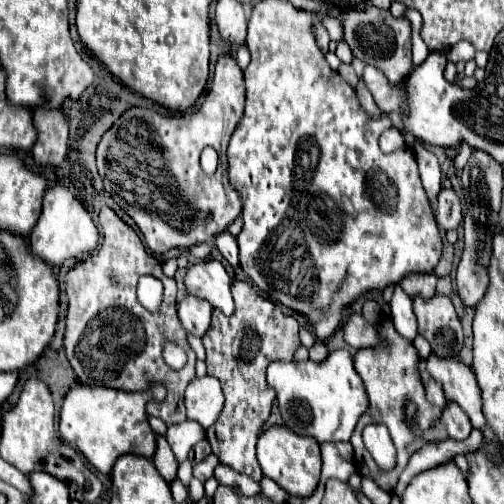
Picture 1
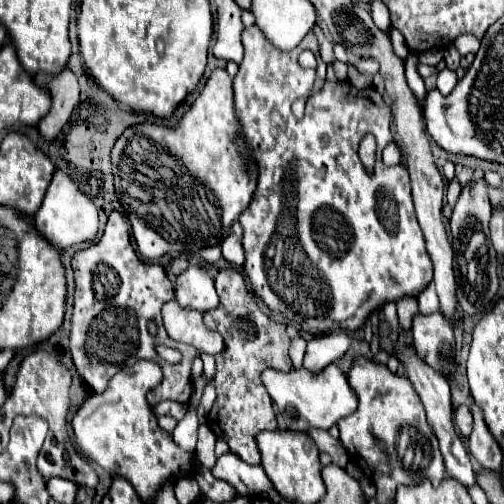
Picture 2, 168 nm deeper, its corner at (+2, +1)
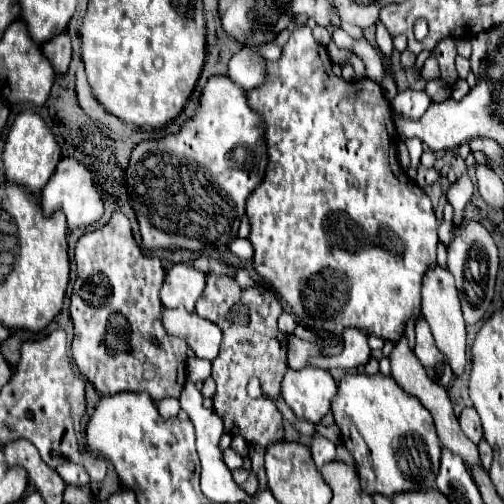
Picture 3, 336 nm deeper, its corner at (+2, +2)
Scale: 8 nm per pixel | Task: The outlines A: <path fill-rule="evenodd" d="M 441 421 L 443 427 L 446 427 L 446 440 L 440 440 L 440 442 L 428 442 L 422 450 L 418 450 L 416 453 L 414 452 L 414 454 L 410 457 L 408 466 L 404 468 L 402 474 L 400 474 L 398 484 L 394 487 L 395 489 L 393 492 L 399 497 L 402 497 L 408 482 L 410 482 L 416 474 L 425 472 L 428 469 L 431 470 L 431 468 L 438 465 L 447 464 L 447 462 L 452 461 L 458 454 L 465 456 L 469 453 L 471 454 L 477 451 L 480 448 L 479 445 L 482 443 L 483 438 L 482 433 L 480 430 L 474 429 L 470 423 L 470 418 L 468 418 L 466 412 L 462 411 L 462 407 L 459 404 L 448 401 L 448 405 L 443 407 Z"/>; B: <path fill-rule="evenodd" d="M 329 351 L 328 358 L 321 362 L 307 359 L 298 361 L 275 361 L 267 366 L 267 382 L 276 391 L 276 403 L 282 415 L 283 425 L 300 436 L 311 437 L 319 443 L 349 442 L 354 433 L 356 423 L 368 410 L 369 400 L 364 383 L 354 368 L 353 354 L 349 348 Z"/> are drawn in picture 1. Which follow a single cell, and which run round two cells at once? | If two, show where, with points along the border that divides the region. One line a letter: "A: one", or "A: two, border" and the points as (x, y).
A: two, border (473, 427), (464, 439), (458, 440), (447, 437)
B: one

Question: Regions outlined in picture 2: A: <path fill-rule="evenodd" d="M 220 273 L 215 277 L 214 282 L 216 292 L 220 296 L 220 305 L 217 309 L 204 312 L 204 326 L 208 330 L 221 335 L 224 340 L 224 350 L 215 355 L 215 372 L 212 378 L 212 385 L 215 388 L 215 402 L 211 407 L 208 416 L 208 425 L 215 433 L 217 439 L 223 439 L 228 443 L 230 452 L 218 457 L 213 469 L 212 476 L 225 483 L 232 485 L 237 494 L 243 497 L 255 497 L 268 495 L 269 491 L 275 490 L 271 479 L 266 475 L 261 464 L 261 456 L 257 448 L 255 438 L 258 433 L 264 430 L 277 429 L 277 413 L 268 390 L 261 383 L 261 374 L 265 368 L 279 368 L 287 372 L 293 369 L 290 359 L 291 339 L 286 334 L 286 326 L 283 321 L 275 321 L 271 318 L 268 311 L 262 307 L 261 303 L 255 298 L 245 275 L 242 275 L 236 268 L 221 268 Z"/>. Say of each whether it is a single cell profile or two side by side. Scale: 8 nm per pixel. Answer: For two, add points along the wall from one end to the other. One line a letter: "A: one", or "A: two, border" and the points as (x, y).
A: two, border (230, 452), (237, 454), (245, 462), (254, 465), (260, 464)

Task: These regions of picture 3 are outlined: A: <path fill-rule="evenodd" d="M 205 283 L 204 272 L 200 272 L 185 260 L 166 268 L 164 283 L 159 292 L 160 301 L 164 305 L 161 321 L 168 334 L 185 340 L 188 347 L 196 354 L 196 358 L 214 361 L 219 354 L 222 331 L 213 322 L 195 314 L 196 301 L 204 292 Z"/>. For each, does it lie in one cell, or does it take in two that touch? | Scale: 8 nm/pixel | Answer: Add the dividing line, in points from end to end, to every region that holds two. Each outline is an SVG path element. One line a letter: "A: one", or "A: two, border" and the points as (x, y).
A: two, border (164, 309), (180, 306), (189, 312), (194, 312)

